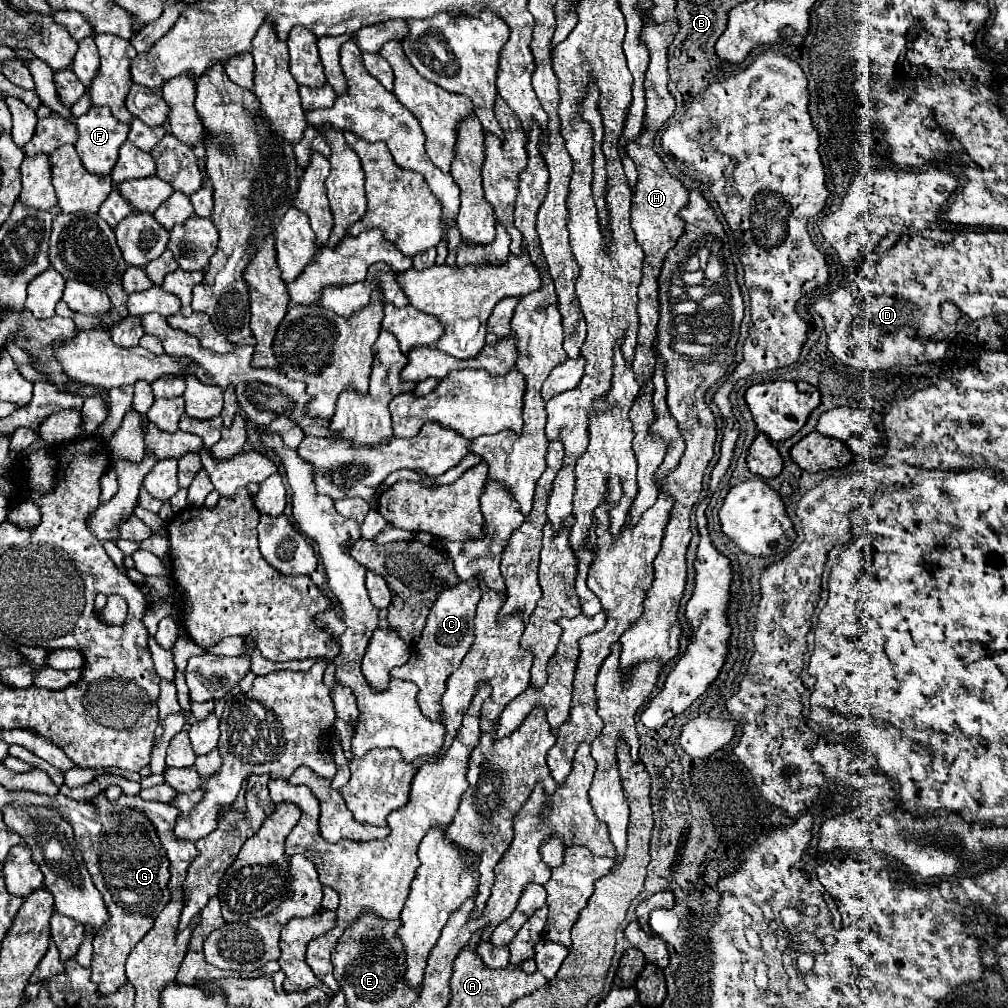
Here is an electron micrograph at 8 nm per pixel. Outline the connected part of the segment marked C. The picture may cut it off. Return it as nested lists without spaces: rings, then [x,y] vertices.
[[[469,580],[461,582],[453,588],[443,588],[441,596],[435,600],[431,614],[427,618],[427,626],[421,634],[421,640],[415,646],[415,656],[411,656],[403,666],[391,670],[393,678],[399,680],[411,680],[419,686],[419,694],[417,694],[417,704],[421,708],[421,712],[433,720],[433,722],[441,722],[441,696],[447,690],[447,678],[459,668],[463,656],[469,652],[471,642],[473,642],[473,616],[475,616],[475,608],[481,600],[481,588],[477,580]]]

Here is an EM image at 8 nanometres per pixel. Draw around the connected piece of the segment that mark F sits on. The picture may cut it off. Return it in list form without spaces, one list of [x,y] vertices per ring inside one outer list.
[[[93,106],[87,114],[77,118],[79,150],[83,166],[91,174],[109,174],[117,162],[121,144],[127,140],[129,124],[117,122],[107,106]]]

